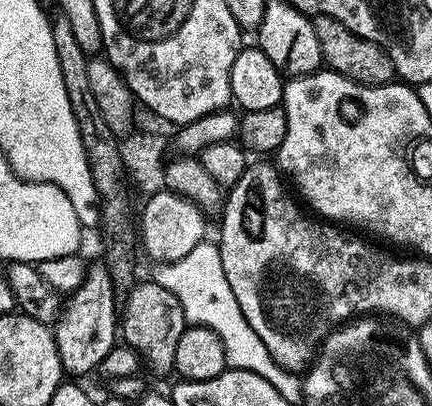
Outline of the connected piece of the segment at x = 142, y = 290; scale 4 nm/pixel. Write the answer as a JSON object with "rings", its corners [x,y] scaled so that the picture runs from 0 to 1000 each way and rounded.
{"rings":[[[356,692],[313,700],[287,741],[287,768],[278,781],[278,820],[289,847],[313,860],[329,897],[366,929],[396,926],[407,894],[407,862],[426,815],[435,805],[431,768],[407,736],[400,709],[363,702]]]}

